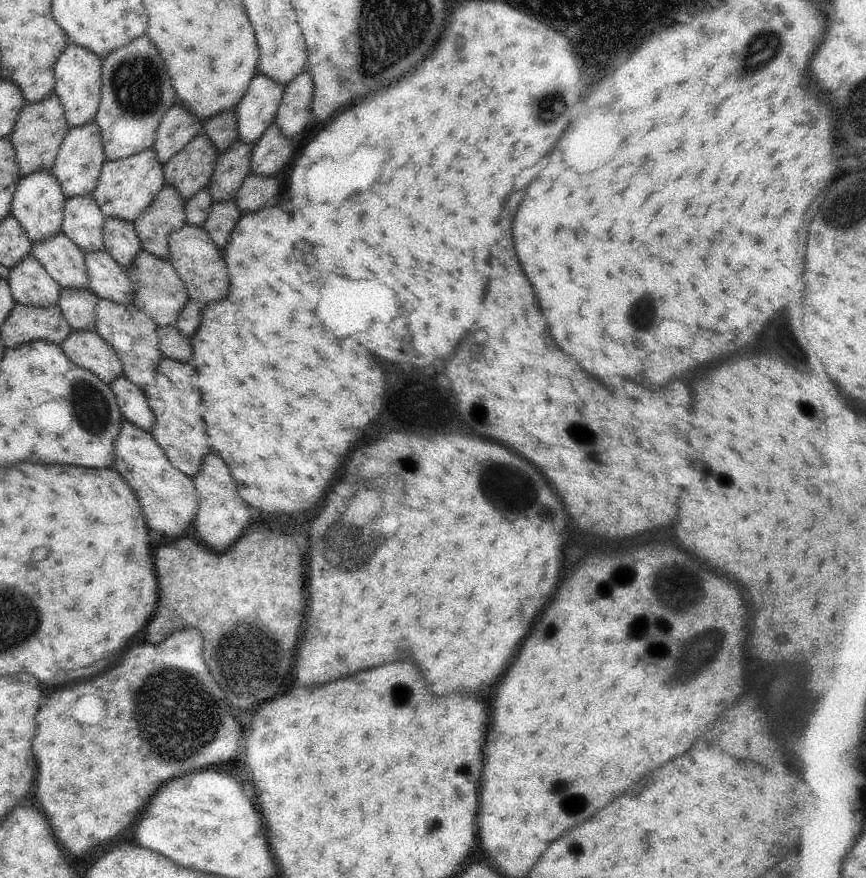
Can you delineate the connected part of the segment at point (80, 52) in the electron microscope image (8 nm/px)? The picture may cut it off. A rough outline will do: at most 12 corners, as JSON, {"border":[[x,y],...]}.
{"border":[[76,44],[60,54],[54,93],[70,128],[95,120],[103,59]]}

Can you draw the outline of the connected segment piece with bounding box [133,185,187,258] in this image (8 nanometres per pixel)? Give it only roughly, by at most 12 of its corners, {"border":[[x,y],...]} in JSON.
{"border":[[162,187],[133,222],[143,250],[169,258],[187,224],[176,188]]}

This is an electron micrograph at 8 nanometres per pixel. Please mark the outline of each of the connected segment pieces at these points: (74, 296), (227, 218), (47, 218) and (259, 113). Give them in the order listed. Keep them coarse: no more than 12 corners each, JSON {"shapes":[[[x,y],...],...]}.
{"shapes":[[[60,288],[72,330],[95,330],[101,299],[91,289]],[[234,199],[213,203],[204,228],[221,250],[242,213]],[[53,170],[21,177],[11,202],[31,242],[61,232],[66,196]],[[258,72],[235,106],[239,138],[256,144],[286,86]]]}

